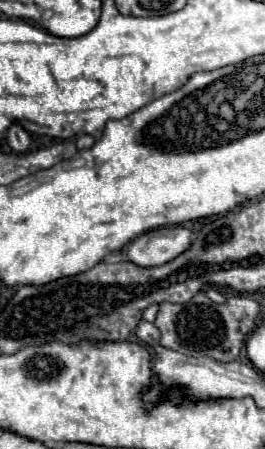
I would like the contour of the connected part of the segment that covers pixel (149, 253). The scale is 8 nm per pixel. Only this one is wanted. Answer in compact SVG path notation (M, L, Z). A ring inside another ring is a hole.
M165 226L141 234L127 246L127 258L139 266L161 266L191 246L193 232L185 226Z

